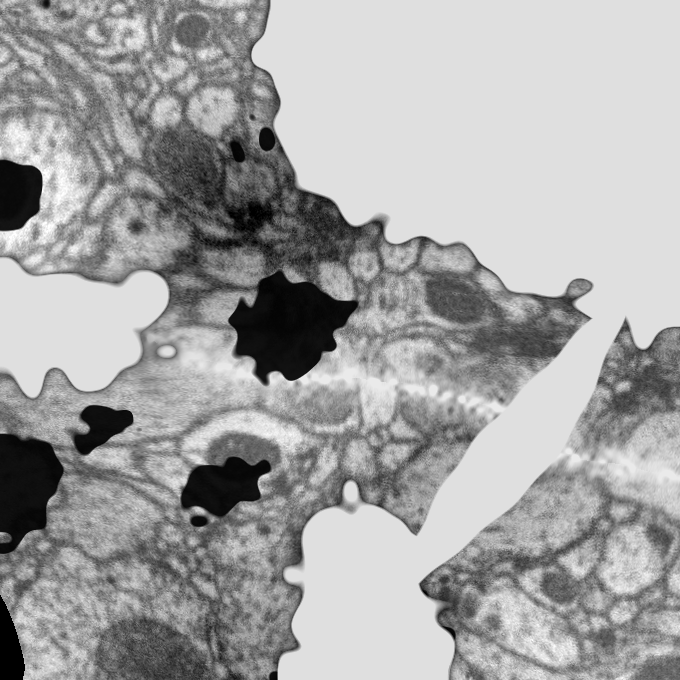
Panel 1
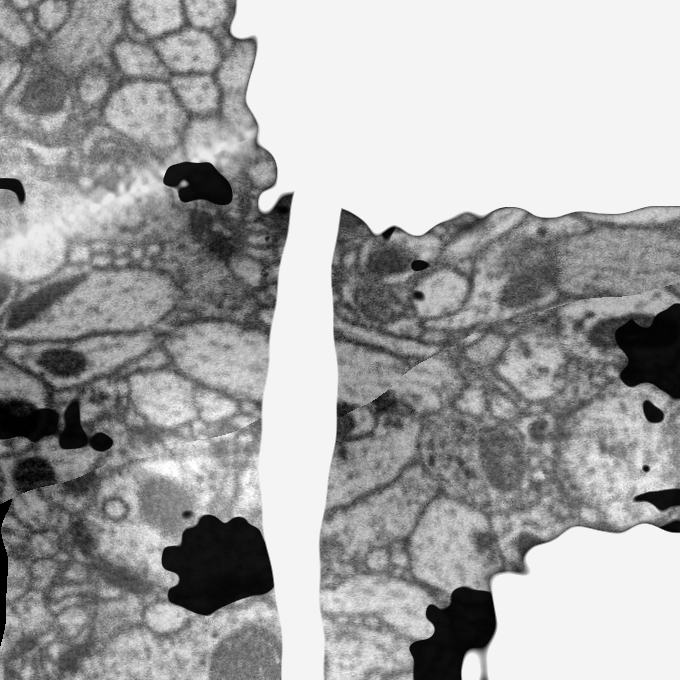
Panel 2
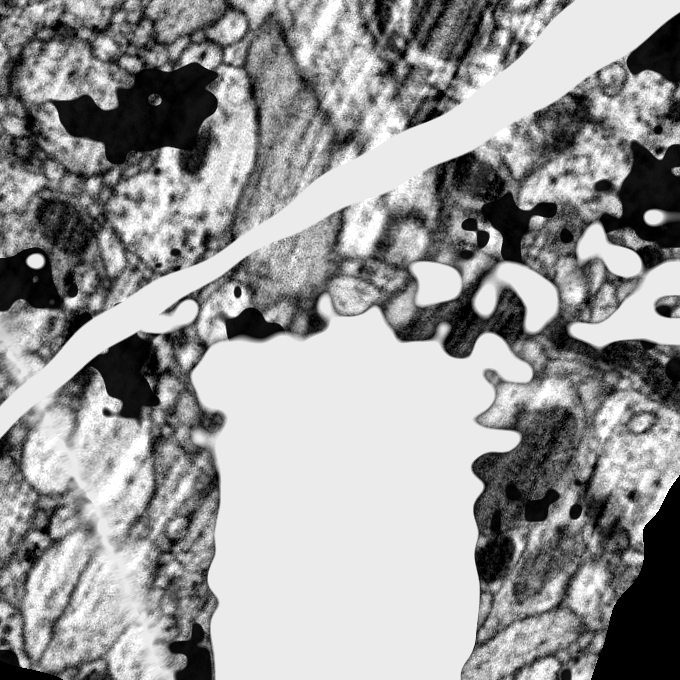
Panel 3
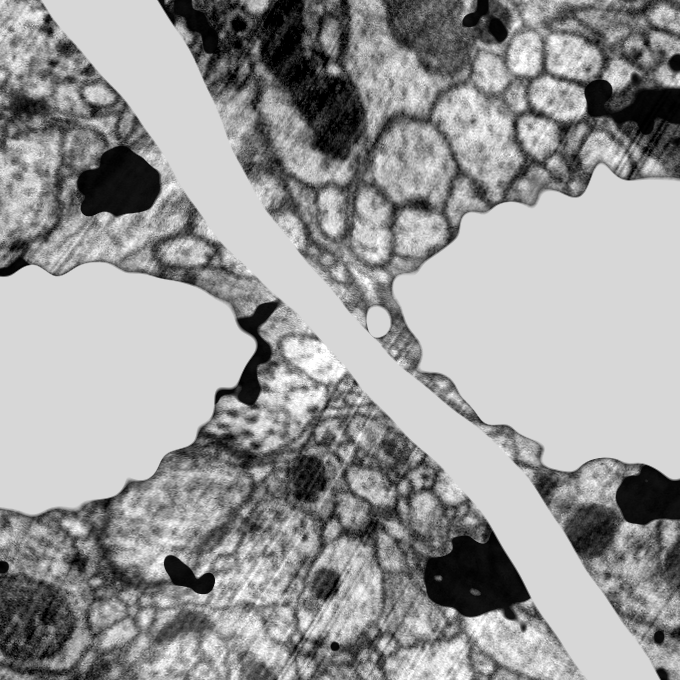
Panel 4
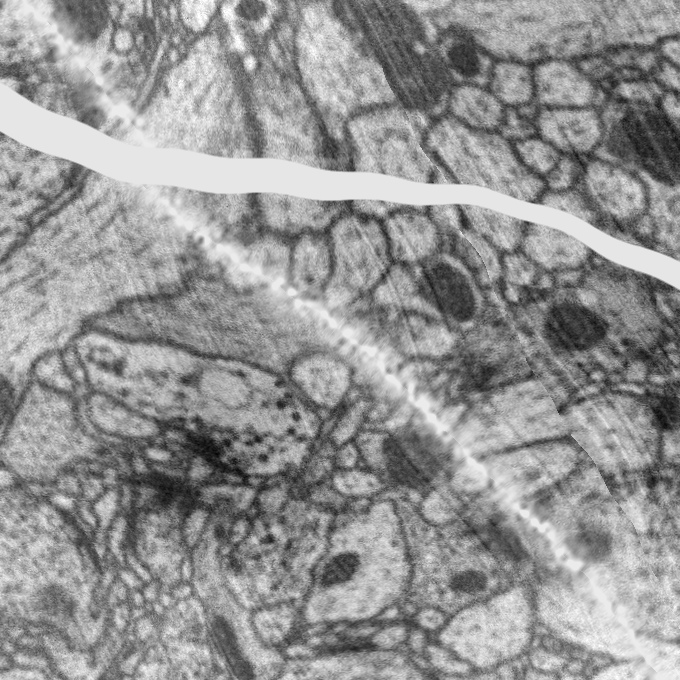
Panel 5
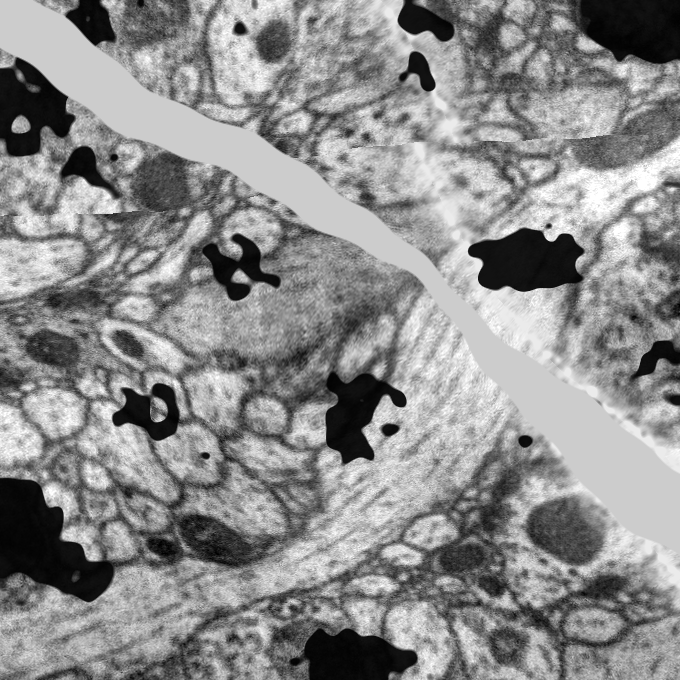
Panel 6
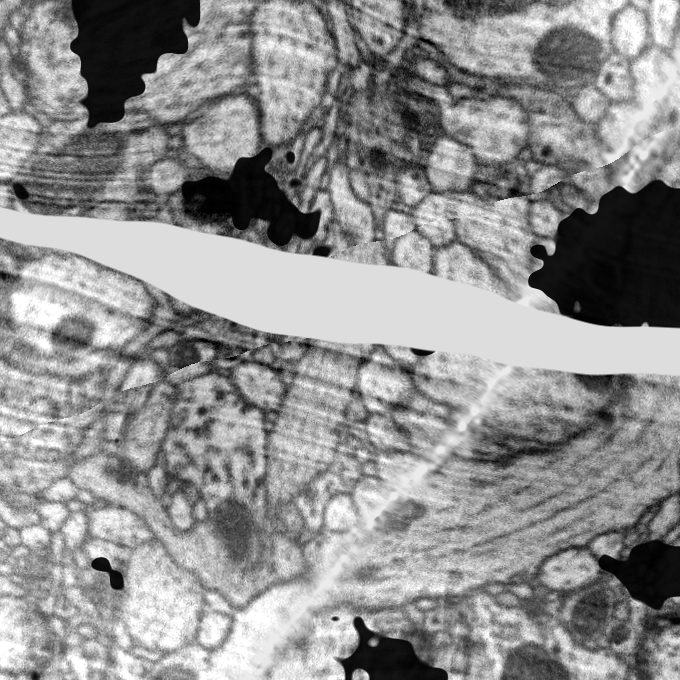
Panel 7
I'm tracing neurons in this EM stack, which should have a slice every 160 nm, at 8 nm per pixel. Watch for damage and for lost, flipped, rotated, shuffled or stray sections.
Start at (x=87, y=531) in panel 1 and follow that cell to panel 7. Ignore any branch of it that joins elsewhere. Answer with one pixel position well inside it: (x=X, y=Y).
(x=163, y=599)

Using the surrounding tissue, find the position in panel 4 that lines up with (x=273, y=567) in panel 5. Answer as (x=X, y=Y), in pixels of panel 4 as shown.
(x=285, y=561)

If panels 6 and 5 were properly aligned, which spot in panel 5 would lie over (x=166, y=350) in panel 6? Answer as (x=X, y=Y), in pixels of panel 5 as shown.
(x=419, y=301)

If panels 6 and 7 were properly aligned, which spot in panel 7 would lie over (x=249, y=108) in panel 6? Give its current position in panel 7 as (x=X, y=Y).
(x=139, y=325)

